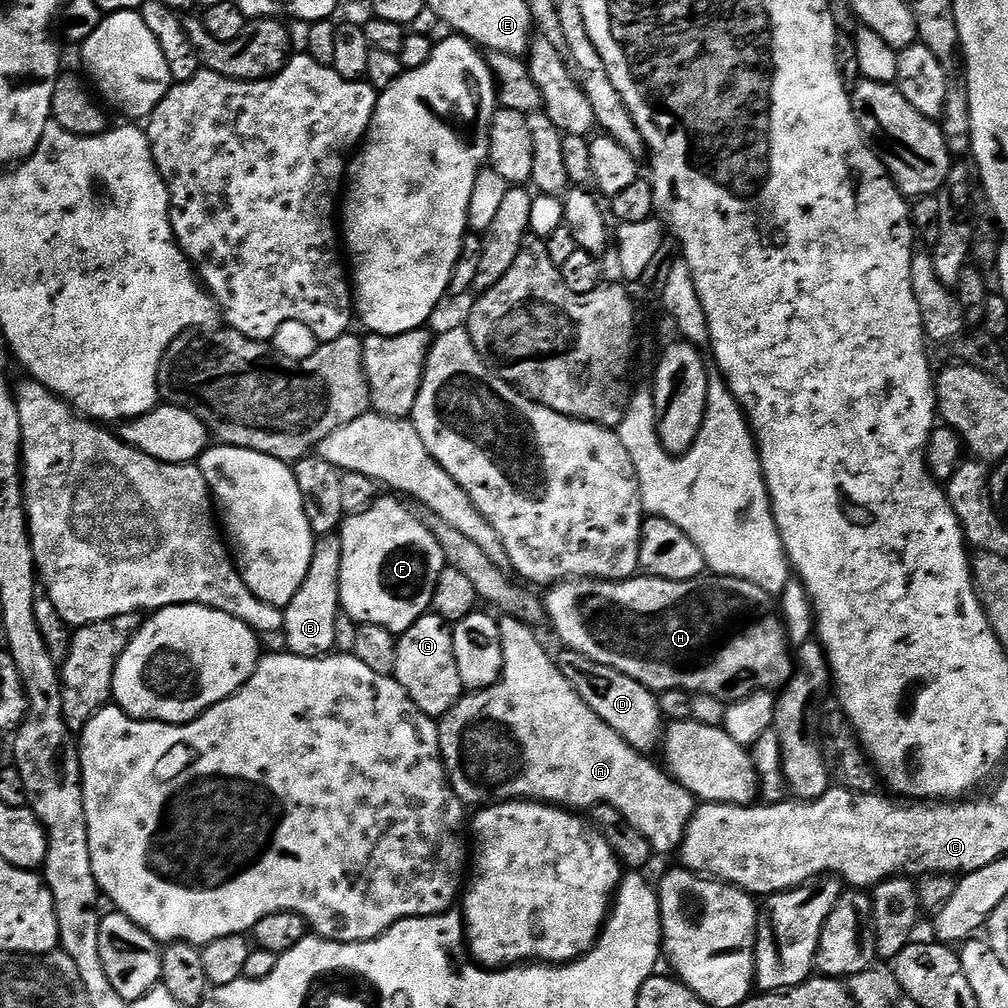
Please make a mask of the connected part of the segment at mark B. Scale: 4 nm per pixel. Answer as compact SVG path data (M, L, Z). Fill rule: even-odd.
M339 535L317 536L314 554L310 558L310 570L298 586L298 594L290 598L284 609L284 631L287 651L295 656L314 658L327 656L336 647L336 623L342 615L340 606L340 575L342 574L342 542Z

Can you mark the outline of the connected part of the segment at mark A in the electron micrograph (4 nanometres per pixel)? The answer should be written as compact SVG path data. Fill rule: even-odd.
M501 615L502 674L494 686L461 696L458 703L439 717L440 742L445 769L454 794L472 810L506 800L535 800L569 810L591 810L595 804L609 804L650 842L653 853L675 853L684 841L688 823L698 807L695 796L673 780L659 763L634 750L566 682L559 663L544 649L531 624Z

